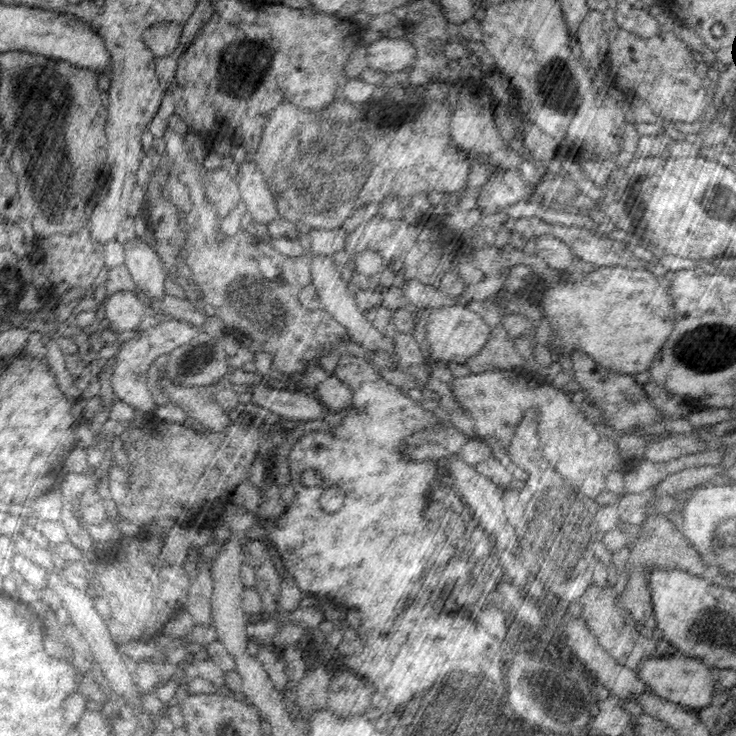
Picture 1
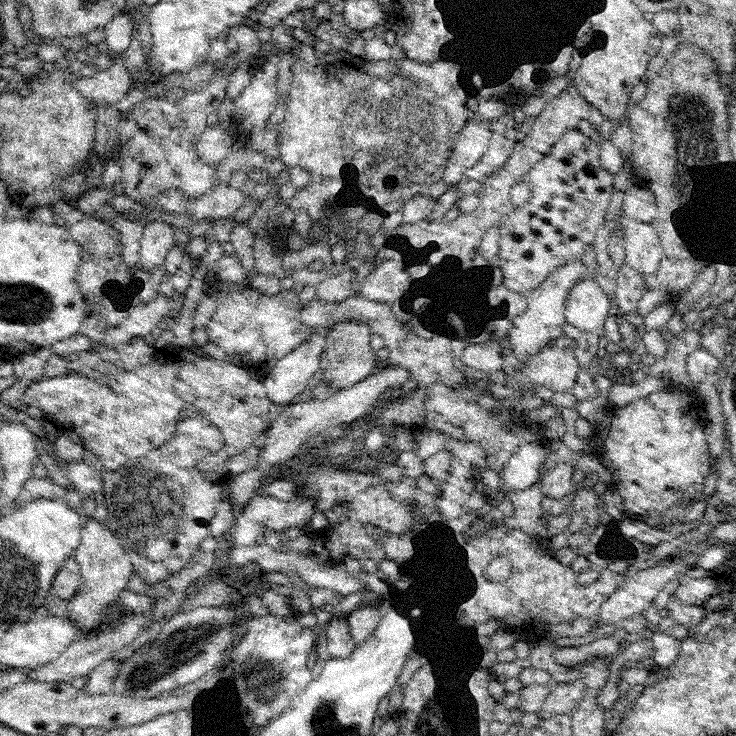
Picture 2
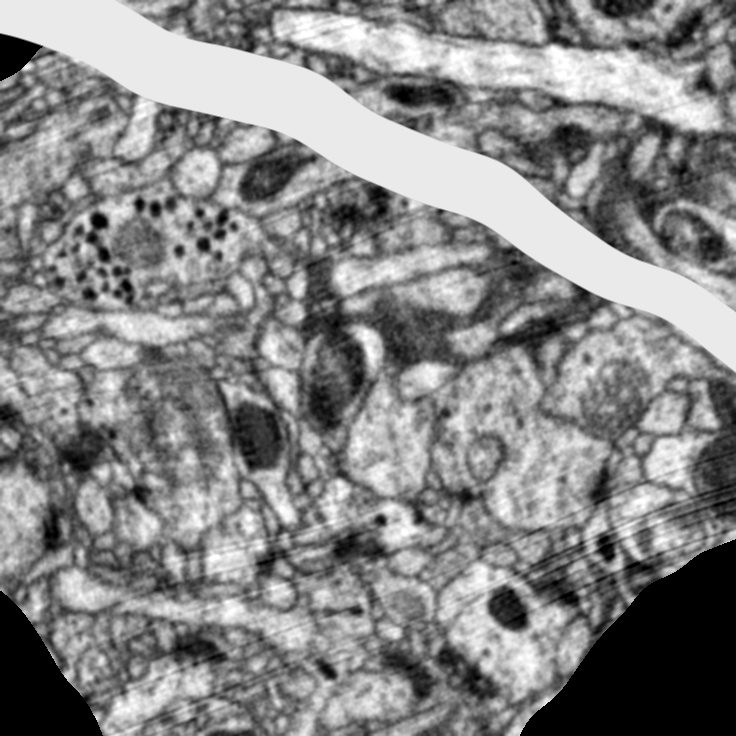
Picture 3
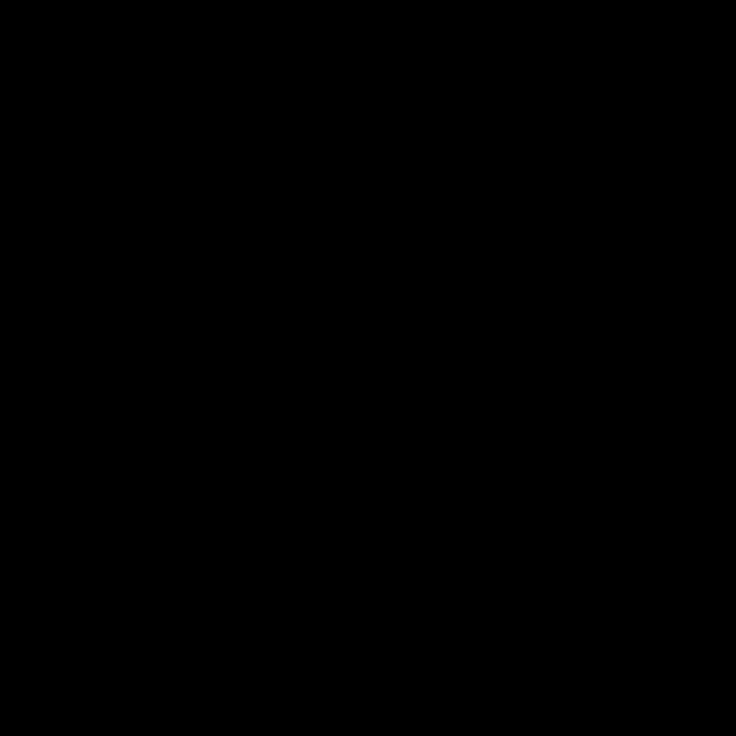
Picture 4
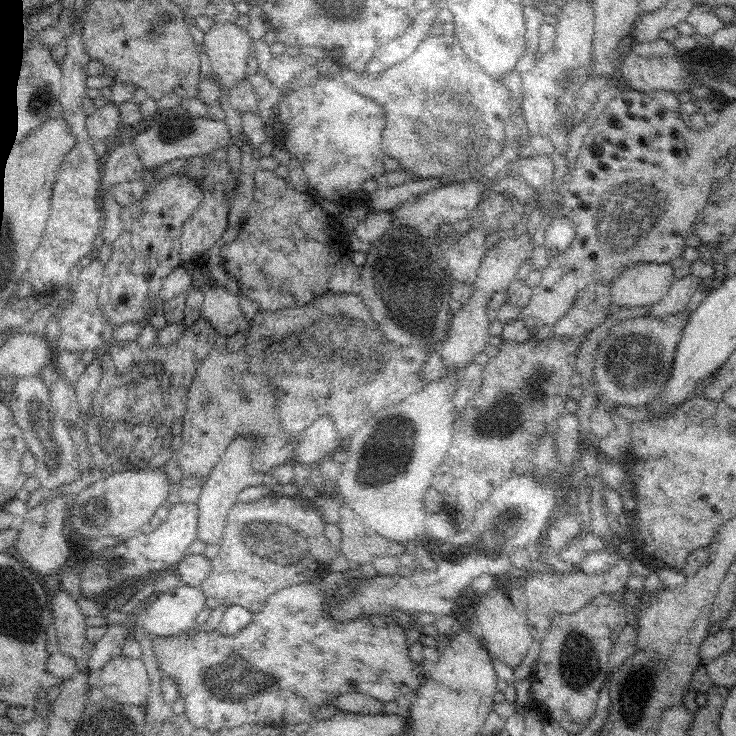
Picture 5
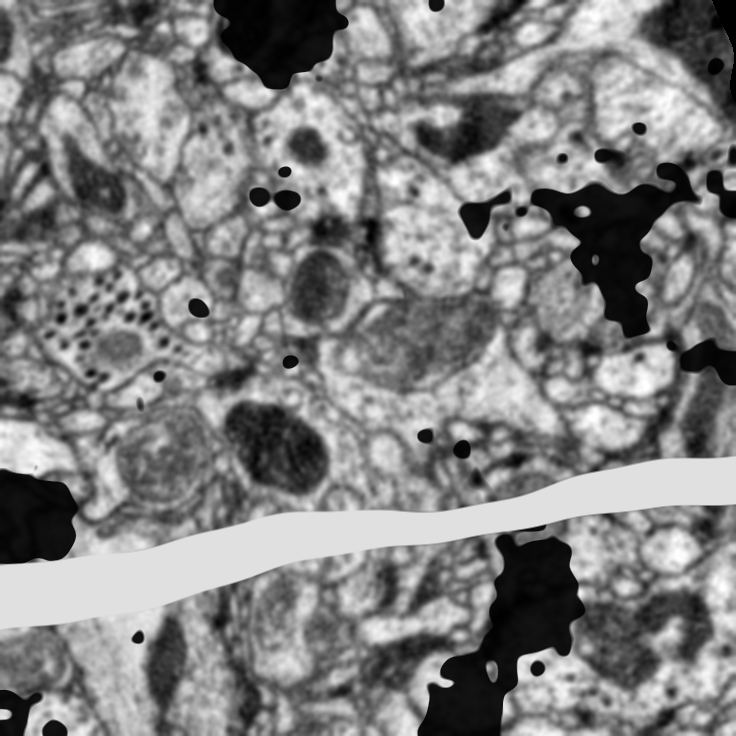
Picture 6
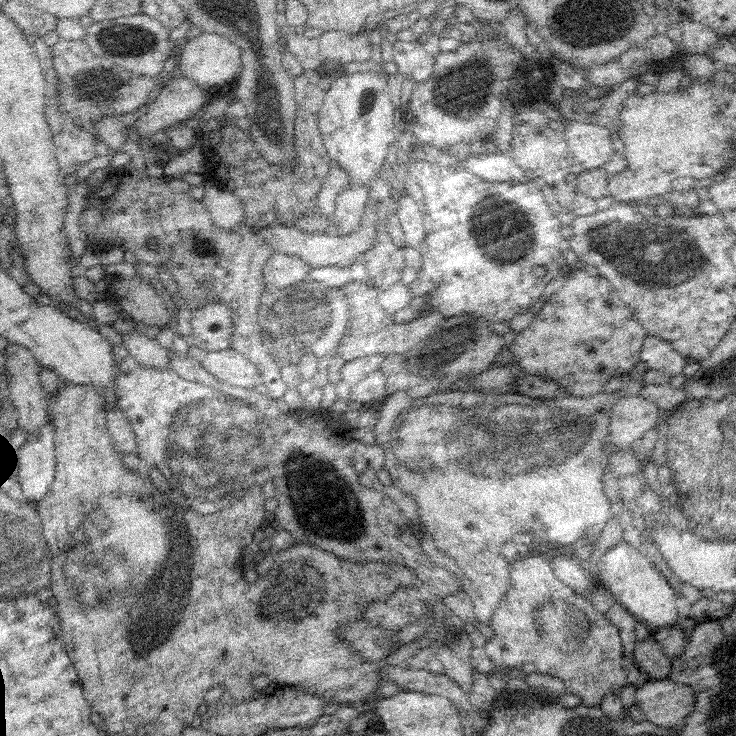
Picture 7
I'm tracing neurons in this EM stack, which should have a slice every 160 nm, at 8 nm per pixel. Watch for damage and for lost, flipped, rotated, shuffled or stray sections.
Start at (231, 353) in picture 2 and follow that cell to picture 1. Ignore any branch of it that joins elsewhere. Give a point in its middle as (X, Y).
(456, 333)

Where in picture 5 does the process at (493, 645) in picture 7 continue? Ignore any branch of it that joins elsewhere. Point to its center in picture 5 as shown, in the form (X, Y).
(270, 544)

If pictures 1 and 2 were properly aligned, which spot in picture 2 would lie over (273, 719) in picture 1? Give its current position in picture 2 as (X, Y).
(399, 694)

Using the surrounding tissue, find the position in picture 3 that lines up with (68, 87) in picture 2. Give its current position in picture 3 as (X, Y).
(319, 716)

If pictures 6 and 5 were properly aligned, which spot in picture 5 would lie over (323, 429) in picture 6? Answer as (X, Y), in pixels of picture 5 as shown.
(457, 407)

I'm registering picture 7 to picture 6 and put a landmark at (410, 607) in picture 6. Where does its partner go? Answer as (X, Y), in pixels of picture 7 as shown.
(444, 653)

